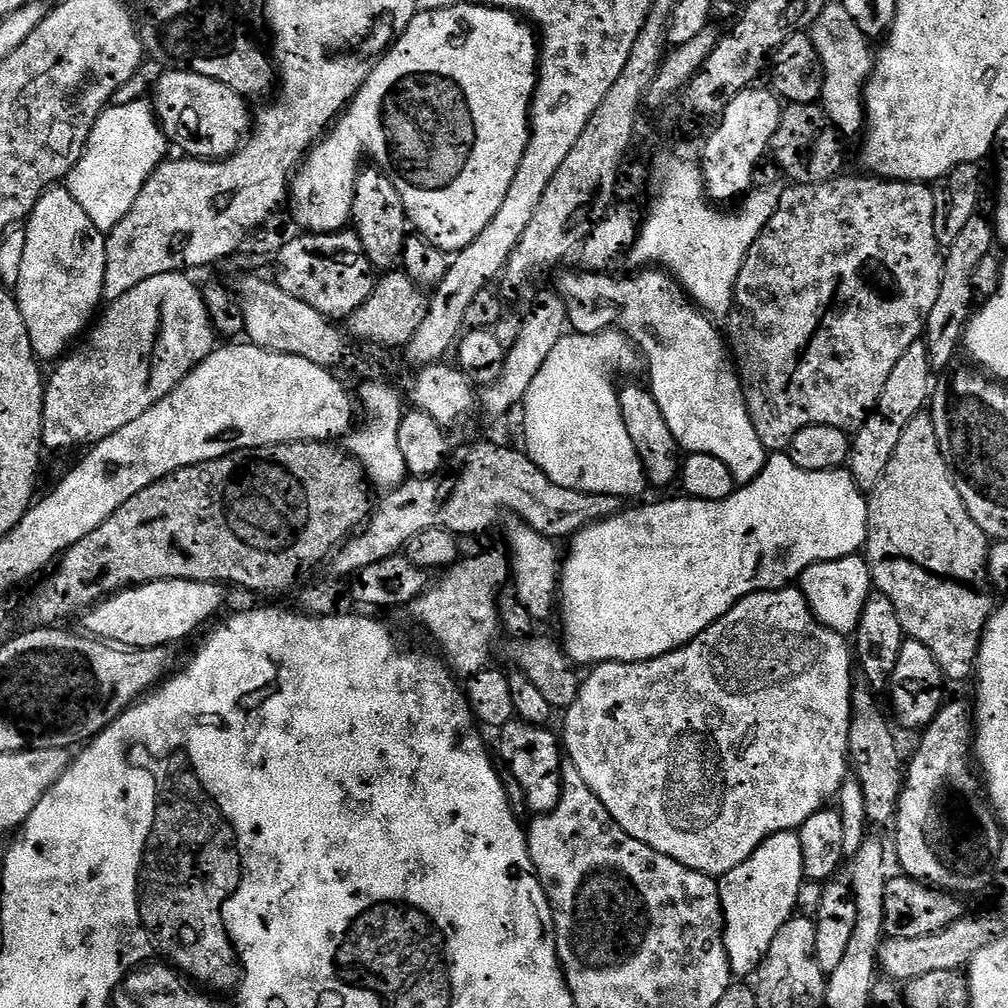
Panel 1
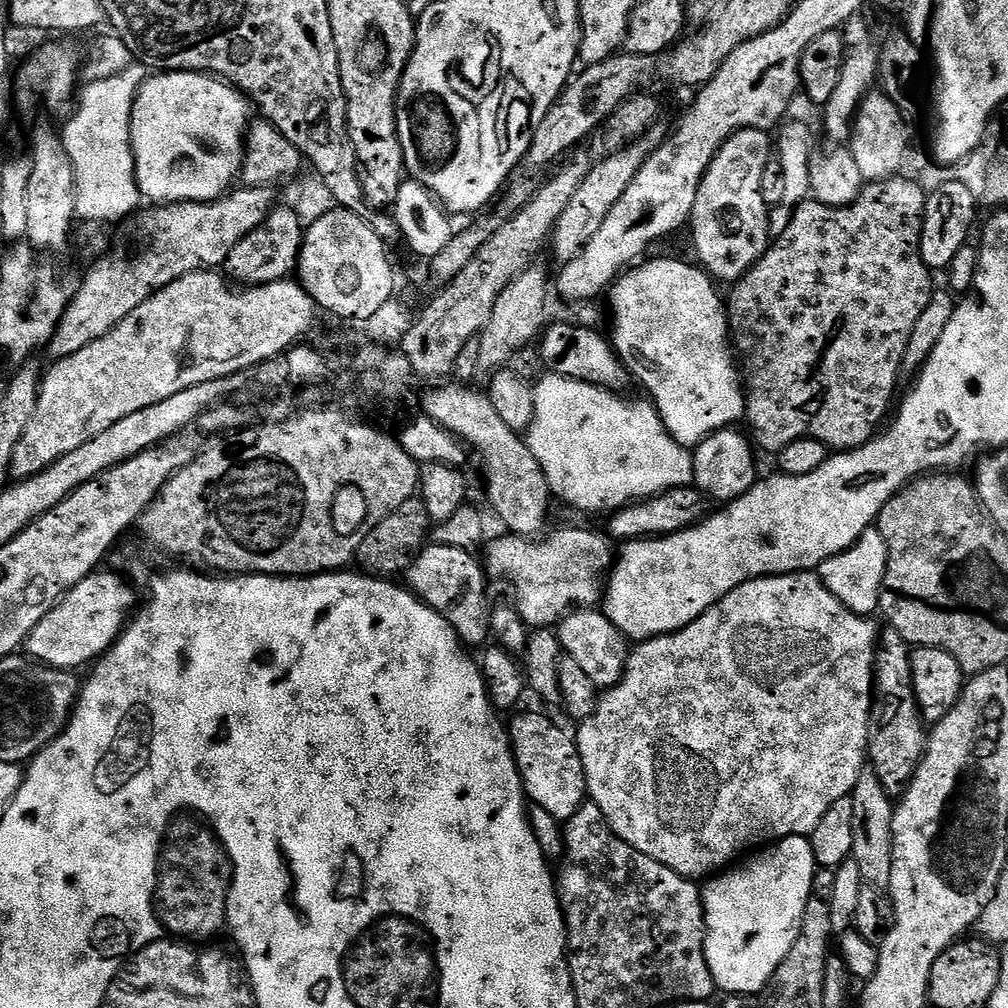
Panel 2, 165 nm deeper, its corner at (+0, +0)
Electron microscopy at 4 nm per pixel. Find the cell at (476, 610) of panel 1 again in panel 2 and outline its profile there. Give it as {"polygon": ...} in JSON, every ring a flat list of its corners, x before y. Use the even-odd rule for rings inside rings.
{"polygon":[[564,528,549,540,503,534,497,540,487,541,482,552,482,563,493,581,505,580,512,587,516,595,514,607,529,629,552,628,559,625,569,612,577,608,596,608,603,601,608,577,614,567,614,544,601,532,591,532,588,528]]}

